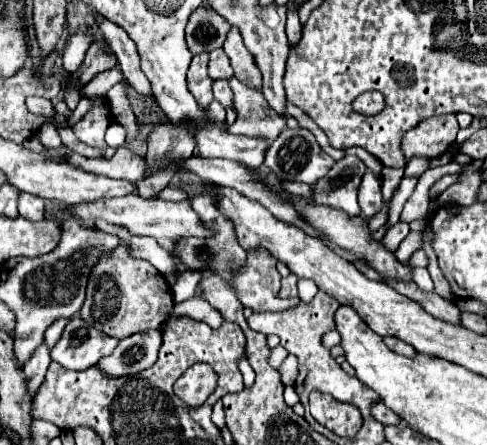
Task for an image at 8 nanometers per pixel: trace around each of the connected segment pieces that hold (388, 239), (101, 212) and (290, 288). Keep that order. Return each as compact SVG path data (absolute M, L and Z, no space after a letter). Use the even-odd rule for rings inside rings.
M396 223L396 227L390 227L388 229L388 233L384 235L384 239L382 239L382 243L384 243L384 247L388 247L388 251L390 253L394 253L396 249L398 249L398 245L404 241L404 237L408 235L408 223Z
M136 193L126 195L126 197L116 197L116 199L108 199L108 201L96 201L96 203L82 203L76 207L70 207L70 211L80 217L80 219L106 219L110 223L122 225L126 227L132 235L148 235L154 239L184 239L184 237L212 237L214 231L208 229L202 219L198 217L198 213L192 209L190 201L164 201L164 199L142 199Z
M294 273L284 277L282 279L282 295L284 297L296 297L296 283L298 283L298 277Z

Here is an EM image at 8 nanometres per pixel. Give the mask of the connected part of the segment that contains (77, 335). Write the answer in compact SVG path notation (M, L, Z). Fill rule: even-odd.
M74 315L60 341L52 347L52 359L66 369L82 371L94 367L102 357L110 355L116 345L118 339L88 327L80 315Z

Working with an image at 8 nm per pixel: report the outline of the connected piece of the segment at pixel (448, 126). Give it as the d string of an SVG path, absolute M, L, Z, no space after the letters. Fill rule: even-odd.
M438 115L422 121L416 129L408 131L402 143L402 151L406 159L414 155L424 157L438 157L442 155L450 145L454 145L458 133L458 121L456 115Z

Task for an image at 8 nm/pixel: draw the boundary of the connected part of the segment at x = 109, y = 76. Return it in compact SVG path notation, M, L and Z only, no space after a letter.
M114 67L110 71L104 71L104 73L96 75L88 85L80 87L80 93L84 97L90 97L90 95L106 95L120 81L124 81L124 75L122 75L122 71L118 67Z

